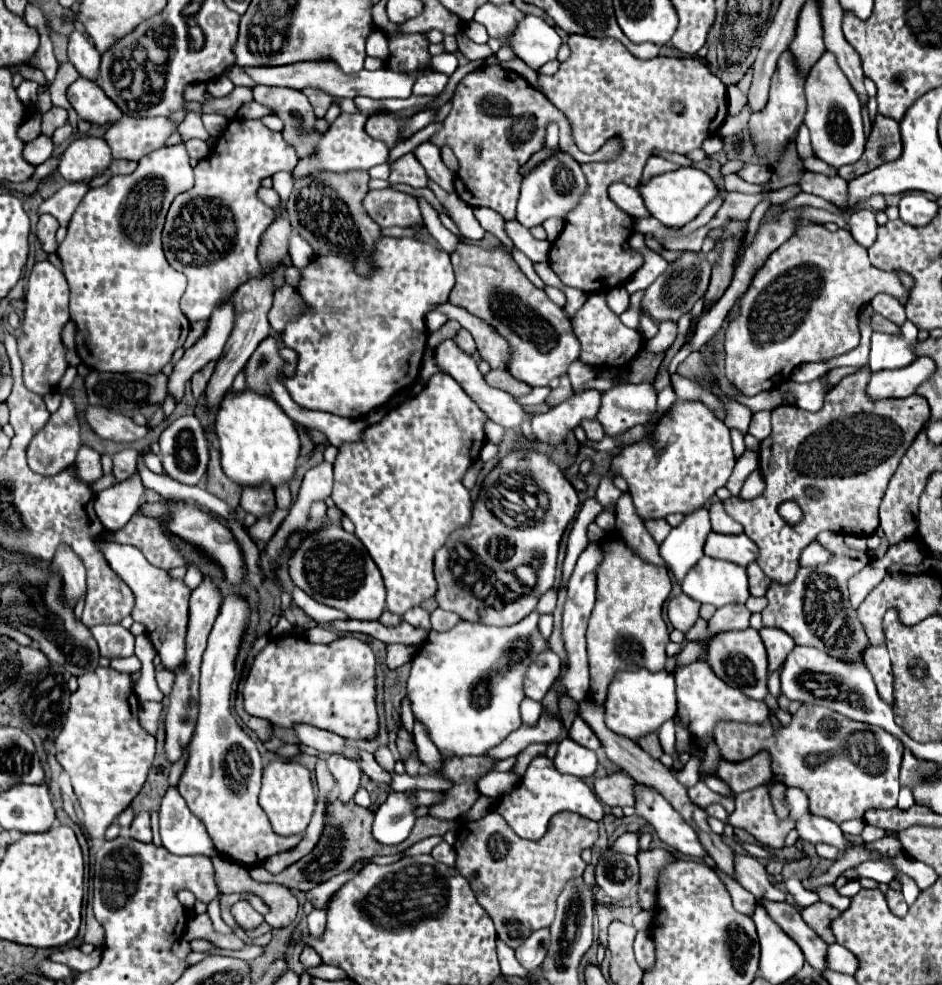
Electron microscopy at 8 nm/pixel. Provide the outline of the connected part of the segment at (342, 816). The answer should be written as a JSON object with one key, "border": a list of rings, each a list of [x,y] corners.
{"border":[[[328,797],[328,805],[326,805],[326,821],[324,821],[324,831],[320,835],[320,841],[316,843],[314,851],[306,857],[302,857],[300,861],[292,863],[290,867],[286,867],[282,873],[272,875],[268,873],[264,867],[256,867],[250,871],[252,879],[256,881],[264,881],[264,883],[278,883],[284,885],[288,889],[300,889],[300,891],[308,891],[312,887],[316,887],[318,883],[328,881],[334,875],[340,875],[342,871],[350,869],[358,859],[370,859],[374,855],[396,855],[400,851],[404,851],[406,847],[414,845],[416,841],[422,841],[430,835],[444,835],[451,830],[458,830],[460,820],[440,821],[440,819],[432,819],[430,815],[426,817],[418,817],[416,819],[416,827],[412,829],[410,839],[406,839],[402,845],[396,847],[384,847],[382,843],[372,841],[372,819],[374,819],[376,811],[372,807],[360,807],[354,801],[352,803],[340,803],[340,799],[336,797]]]}

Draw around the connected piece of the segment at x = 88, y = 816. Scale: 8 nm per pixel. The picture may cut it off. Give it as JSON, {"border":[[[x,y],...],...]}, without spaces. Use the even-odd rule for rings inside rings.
{"border":[[[98,667],[78,677],[78,689],[70,697],[70,711],[66,725],[62,727],[56,739],[56,759],[70,777],[74,793],[84,811],[84,827],[92,837],[104,837],[104,831],[138,795],[152,767],[156,755],[156,739],[140,727],[136,711],[138,711],[138,701],[132,691],[132,681],[128,673],[118,673],[110,667],[108,669]]]}

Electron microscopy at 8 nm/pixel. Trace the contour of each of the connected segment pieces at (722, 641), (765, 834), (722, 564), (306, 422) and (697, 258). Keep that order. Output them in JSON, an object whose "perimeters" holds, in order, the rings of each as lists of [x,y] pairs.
{"perimeters":[[[[748,627],[744,631],[728,631],[716,635],[708,645],[708,663],[712,665],[714,673],[726,681],[730,687],[740,689],[744,695],[764,701],[768,695],[768,659],[764,651],[764,643],[756,629]]],[[[750,789],[736,797],[736,809],[730,817],[732,827],[742,827],[752,833],[762,845],[780,849],[784,837],[794,827],[792,819],[778,819],[768,801],[768,789]]],[[[702,557],[700,563],[688,571],[682,581],[682,591],[698,603],[712,603],[716,607],[746,603],[750,597],[746,569],[712,557]]],[[[272,381],[272,393],[276,397],[276,403],[284,409],[284,413],[288,417],[292,417],[296,423],[300,423],[308,429],[324,433],[328,437],[328,443],[332,443],[334,447],[338,447],[342,441],[358,441],[364,427],[368,427],[368,423],[364,419],[346,419],[346,417],[340,417],[334,413],[312,411],[312,409],[300,407],[298,403],[294,403],[290,399],[290,393],[284,387],[284,383]]],[[[686,251],[682,257],[678,257],[670,267],[646,289],[646,295],[642,299],[642,309],[648,309],[652,317],[658,321],[664,319],[680,319],[682,313],[690,311],[694,303],[702,297],[702,293],[708,289],[710,281],[710,263],[702,253],[692,253]]]]}

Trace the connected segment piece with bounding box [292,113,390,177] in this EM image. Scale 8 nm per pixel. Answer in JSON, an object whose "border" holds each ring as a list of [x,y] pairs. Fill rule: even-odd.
{"border":[[[340,113],[340,117],[330,125],[329,130],[316,149],[314,155],[310,155],[308,159],[300,159],[298,165],[294,167],[292,175],[300,177],[300,175],[310,175],[314,171],[368,171],[374,165],[386,163],[388,161],[388,147],[380,141],[374,141],[366,131],[364,131],[364,123],[366,123],[366,115],[358,113],[358,115],[348,115],[348,113]]]}

